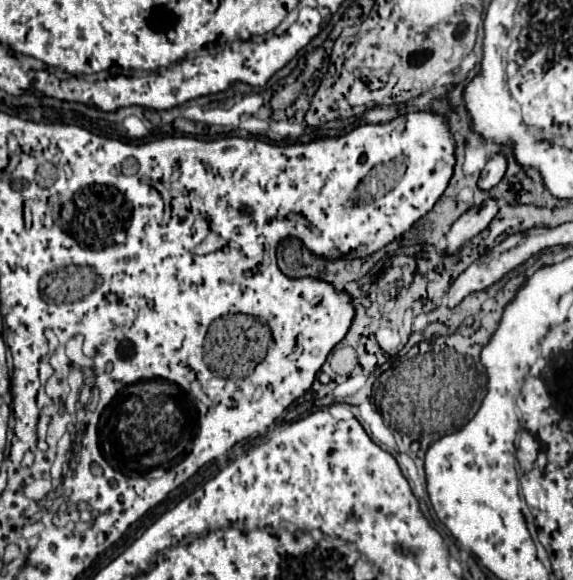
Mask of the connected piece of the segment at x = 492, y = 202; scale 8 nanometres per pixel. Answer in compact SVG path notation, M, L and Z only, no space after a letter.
M485 199L481 205L471 207L467 213L463 213L451 227L447 239L449 239L449 247L447 253L455 253L457 249L461 249L461 245L465 245L471 237L475 237L477 233L481 233L491 221L493 217L499 213L499 203L497 199Z

